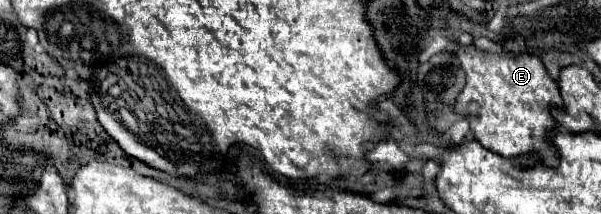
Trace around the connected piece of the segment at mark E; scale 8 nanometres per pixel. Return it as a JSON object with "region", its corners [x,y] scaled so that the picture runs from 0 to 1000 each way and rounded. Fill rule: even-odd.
{"region":[[[777,210],[750,257],[750,294],[764,294],[774,332],[774,407],[757,472],[757,519],[780,565],[784,621],[807,696],[837,734],[894,724],[913,771],[927,771],[923,687],[907,650],[907,621],[923,603],[913,491],[930,500],[937,472],[900,266],[884,248],[814,257],[790,210]]]}

